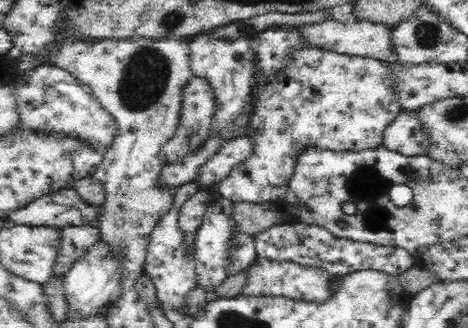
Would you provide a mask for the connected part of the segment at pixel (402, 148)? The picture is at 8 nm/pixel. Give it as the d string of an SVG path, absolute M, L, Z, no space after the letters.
M416 112L399 115L384 129L382 145L392 152L406 156L426 153L426 135L416 120Z

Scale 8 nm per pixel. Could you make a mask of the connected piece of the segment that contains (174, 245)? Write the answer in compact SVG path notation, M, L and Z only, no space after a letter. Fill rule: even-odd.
M190 181L179 186L172 194L172 205L161 218L158 218L156 227L150 234L148 254L146 256L145 273L150 276L157 289L157 296L164 305L178 308L186 294L198 283L198 274L195 263L189 260L182 245L182 234L179 230L179 214L184 203L199 191L198 185Z

